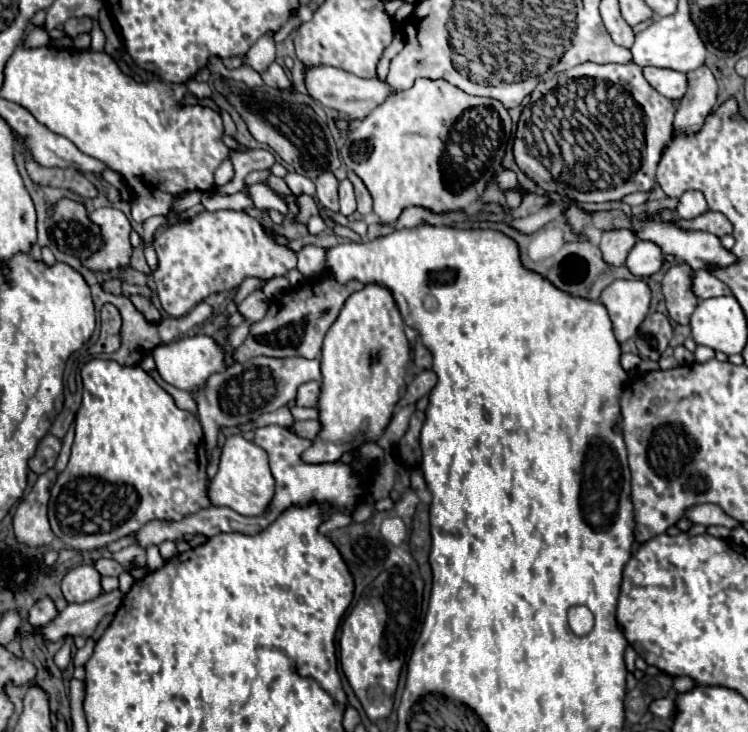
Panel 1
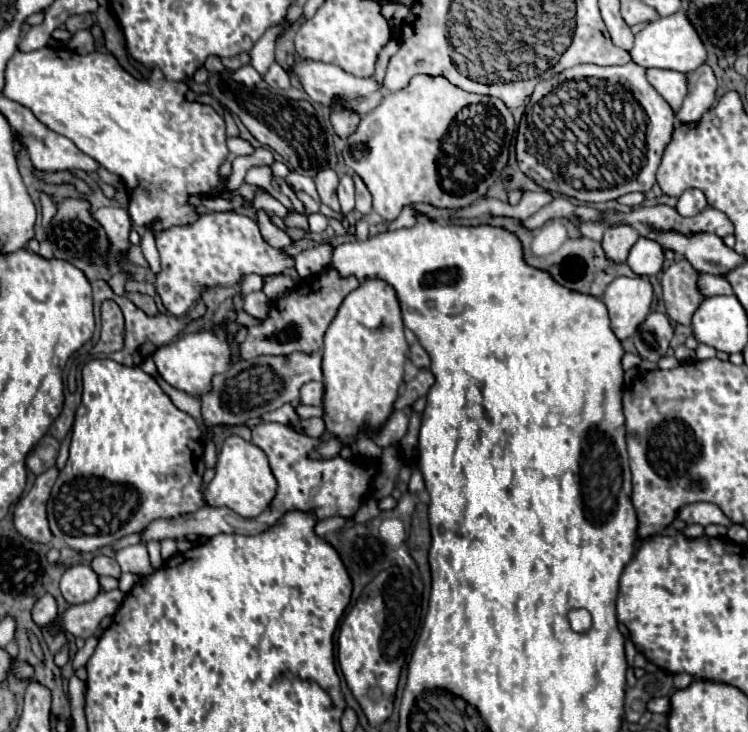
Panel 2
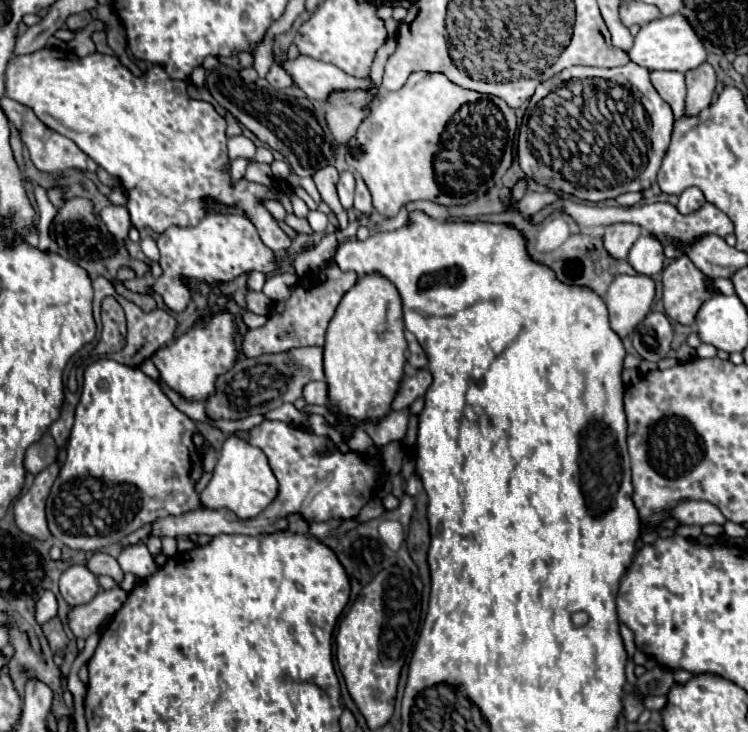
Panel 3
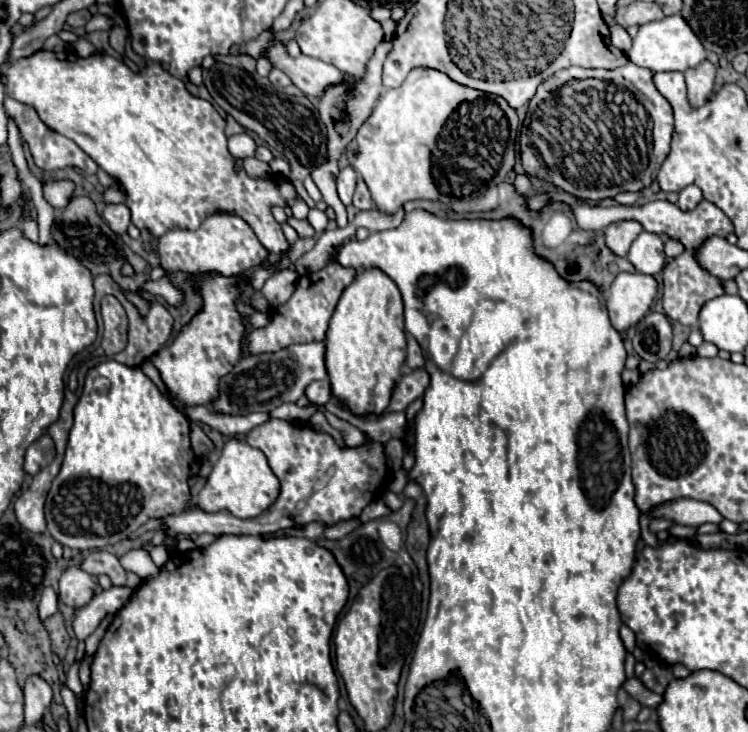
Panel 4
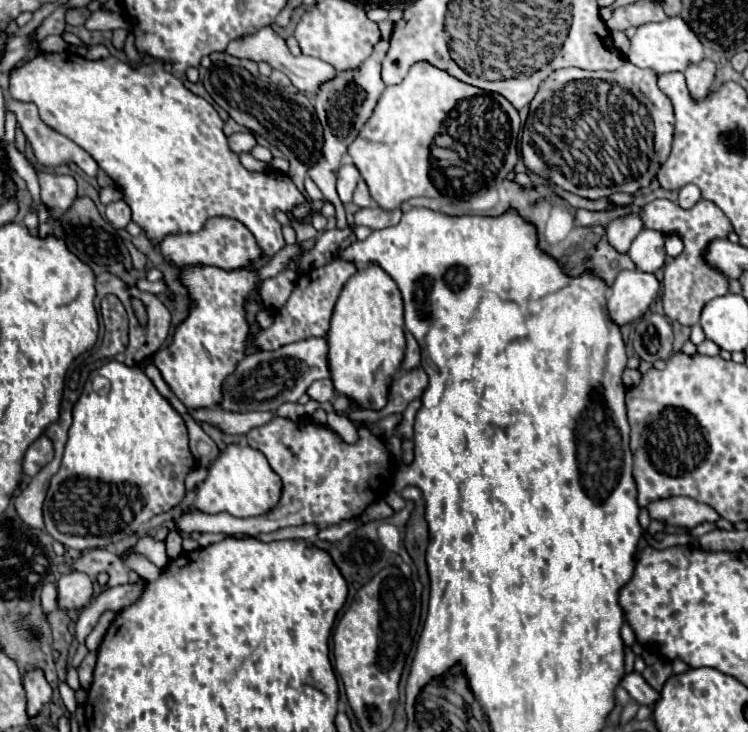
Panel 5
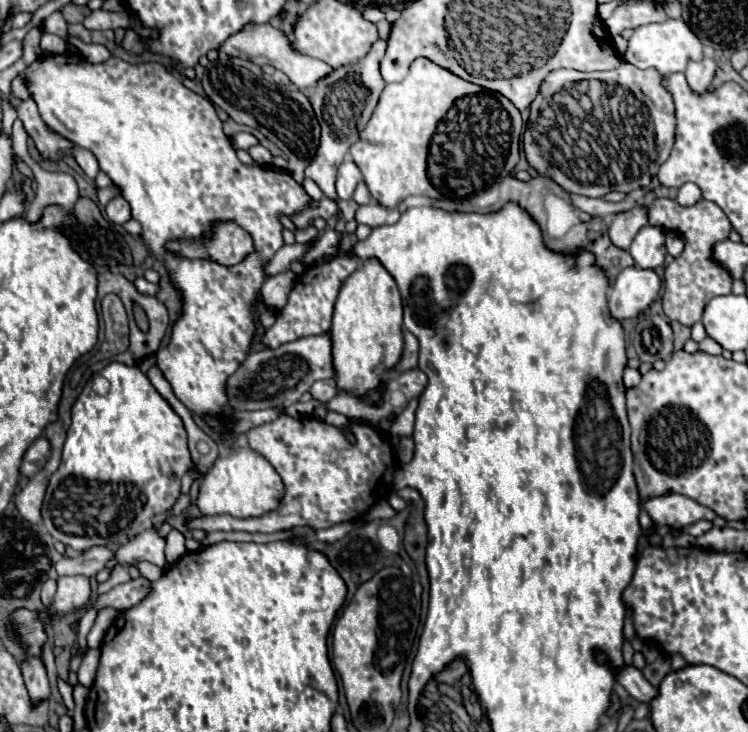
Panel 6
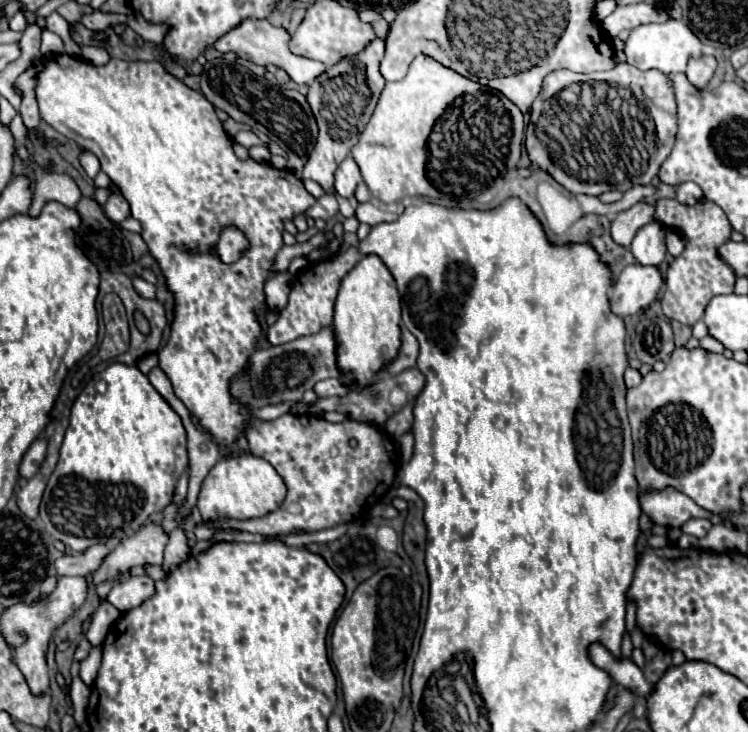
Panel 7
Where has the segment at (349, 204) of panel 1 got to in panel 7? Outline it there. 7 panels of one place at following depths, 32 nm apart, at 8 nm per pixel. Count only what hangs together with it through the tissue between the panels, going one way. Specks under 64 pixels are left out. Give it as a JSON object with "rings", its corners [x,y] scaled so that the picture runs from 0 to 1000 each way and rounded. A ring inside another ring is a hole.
{"rings":[[[463,216],[449,232],[449,249],[447,249],[449,265],[457,270],[468,270],[479,254],[481,243],[484,243],[484,238],[481,238],[479,224],[471,216]]]}

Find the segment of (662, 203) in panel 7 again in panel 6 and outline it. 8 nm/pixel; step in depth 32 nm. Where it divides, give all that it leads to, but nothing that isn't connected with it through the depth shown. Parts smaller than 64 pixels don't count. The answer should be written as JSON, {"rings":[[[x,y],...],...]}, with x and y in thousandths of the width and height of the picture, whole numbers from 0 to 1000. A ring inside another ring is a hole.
{"rings":[[[877,270],[866,281],[866,309],[877,309],[893,317],[904,317],[914,328],[914,344],[901,352],[888,369],[888,404],[885,418],[888,429],[896,437],[906,437],[914,445],[925,445],[936,440],[941,418],[963,402],[976,402],[979,380],[976,374],[960,363],[949,347],[952,336],[963,328],[971,328],[979,317],[979,306],[971,292],[955,276],[936,273],[922,284],[912,284],[906,276],[893,270]]]}

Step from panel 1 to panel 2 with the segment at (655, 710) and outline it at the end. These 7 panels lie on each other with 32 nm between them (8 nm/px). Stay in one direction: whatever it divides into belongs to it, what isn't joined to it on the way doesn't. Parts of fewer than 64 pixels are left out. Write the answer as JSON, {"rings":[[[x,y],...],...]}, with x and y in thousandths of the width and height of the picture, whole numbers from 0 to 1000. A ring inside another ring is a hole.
{"rings":[[[885,951],[885,954],[872,954],[866,959],[866,970],[874,973],[874,975],[885,975],[890,978],[896,973],[896,954],[893,951]]]}

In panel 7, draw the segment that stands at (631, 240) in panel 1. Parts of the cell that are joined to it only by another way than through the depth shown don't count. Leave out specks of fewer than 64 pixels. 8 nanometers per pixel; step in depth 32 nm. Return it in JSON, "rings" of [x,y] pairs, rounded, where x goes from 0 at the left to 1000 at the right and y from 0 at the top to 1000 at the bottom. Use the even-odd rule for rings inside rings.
{"rings":[[[853,276],[848,279],[842,287],[834,287],[829,290],[821,301],[818,301],[818,309],[816,309],[816,320],[818,320],[818,328],[834,339],[842,339],[842,331],[845,325],[850,322],[850,317],[872,303],[872,290],[874,284],[869,279],[861,279],[861,276]]]}

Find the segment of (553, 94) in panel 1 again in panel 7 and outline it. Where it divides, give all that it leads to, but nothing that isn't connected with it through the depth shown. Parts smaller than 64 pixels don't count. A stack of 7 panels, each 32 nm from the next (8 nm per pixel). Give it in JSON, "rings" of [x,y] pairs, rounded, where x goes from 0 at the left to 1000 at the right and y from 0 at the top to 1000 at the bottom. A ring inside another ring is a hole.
{"rings":[[[826,87],[824,93],[813,96],[813,98],[791,98],[791,101],[770,101],[770,98],[759,98],[759,96],[743,96],[743,98],[735,98],[730,107],[727,107],[727,115],[725,115],[725,123],[719,128],[719,134],[714,137],[711,142],[711,167],[706,169],[706,178],[703,178],[703,208],[706,208],[706,216],[711,224],[717,224],[722,232],[733,235],[749,254],[754,254],[762,265],[786,265],[786,268],[802,268],[807,262],[816,262],[816,260],[829,260],[829,262],[837,262],[848,254],[866,254],[872,249],[872,243],[880,238],[880,230],[882,224],[893,216],[896,205],[898,205],[898,197],[901,197],[901,186],[904,186],[904,137],[901,137],[901,126],[898,126],[898,117],[896,117],[896,107],[888,104],[885,98],[877,98],[877,96],[853,96],[850,90],[842,90],[842,87]]]}

